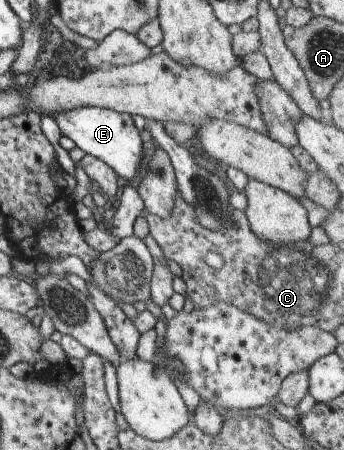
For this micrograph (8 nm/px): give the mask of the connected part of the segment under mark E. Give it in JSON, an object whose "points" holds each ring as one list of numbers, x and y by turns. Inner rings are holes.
{"points":[[80,107,56,112,52,118,58,125,61,136,72,140,85,154,102,160,118,177,130,180,138,176,142,140,130,114,118,113,103,107]]}

